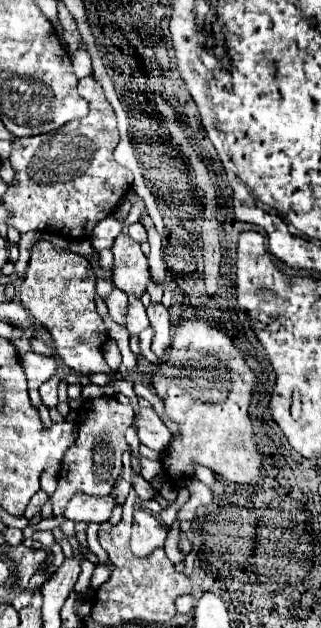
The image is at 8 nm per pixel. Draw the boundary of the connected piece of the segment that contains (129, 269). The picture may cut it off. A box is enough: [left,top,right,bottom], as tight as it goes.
[112,234,148,296]

